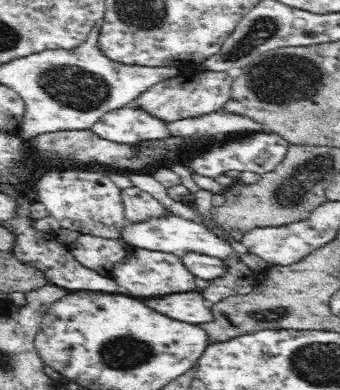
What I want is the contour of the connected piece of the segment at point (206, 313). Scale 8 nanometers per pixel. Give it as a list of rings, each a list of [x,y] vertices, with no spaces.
[[[198,291],[165,295],[164,298],[142,300],[150,309],[156,310],[176,321],[204,325],[214,320],[211,307],[206,306]]]

